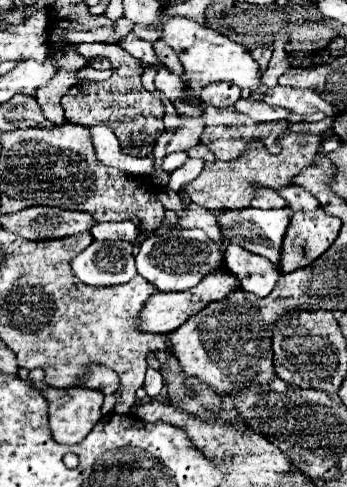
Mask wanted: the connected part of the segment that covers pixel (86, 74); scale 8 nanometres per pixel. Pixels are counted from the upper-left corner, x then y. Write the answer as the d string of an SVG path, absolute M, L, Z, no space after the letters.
M83 66L83 68L77 70L77 80L79 80L79 82L83 82L83 80L105 80L105 78L109 78L113 72L113 68L95 70L95 68L91 68L91 66Z

